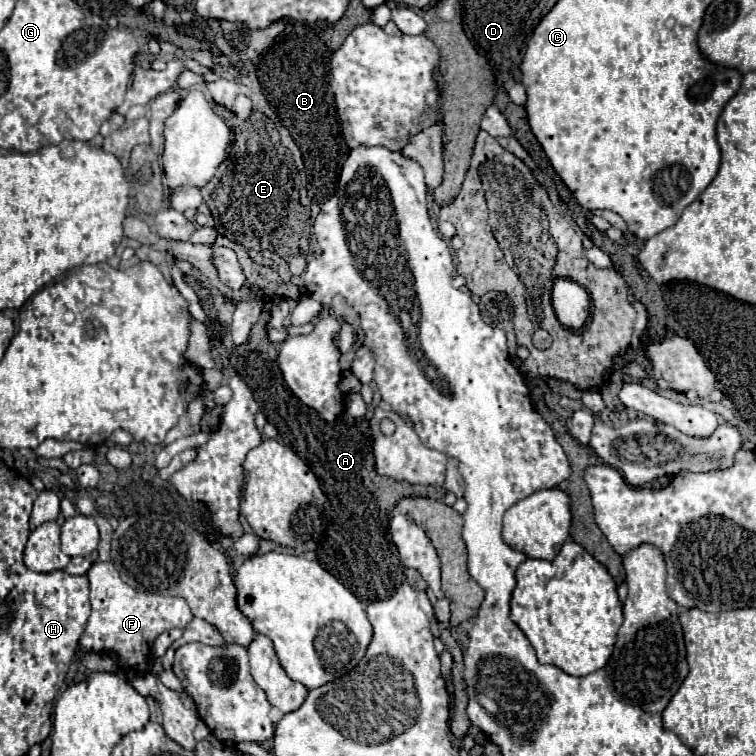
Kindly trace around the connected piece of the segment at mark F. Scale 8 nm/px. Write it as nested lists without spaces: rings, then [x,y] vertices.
[[[96,562],[86,574],[90,580],[92,614],[80,638],[80,650],[110,654],[116,652],[124,670],[148,670],[152,658],[152,642],[170,628],[186,628],[194,618],[186,600],[176,596],[160,596],[138,592],[128,586],[112,562]]]

